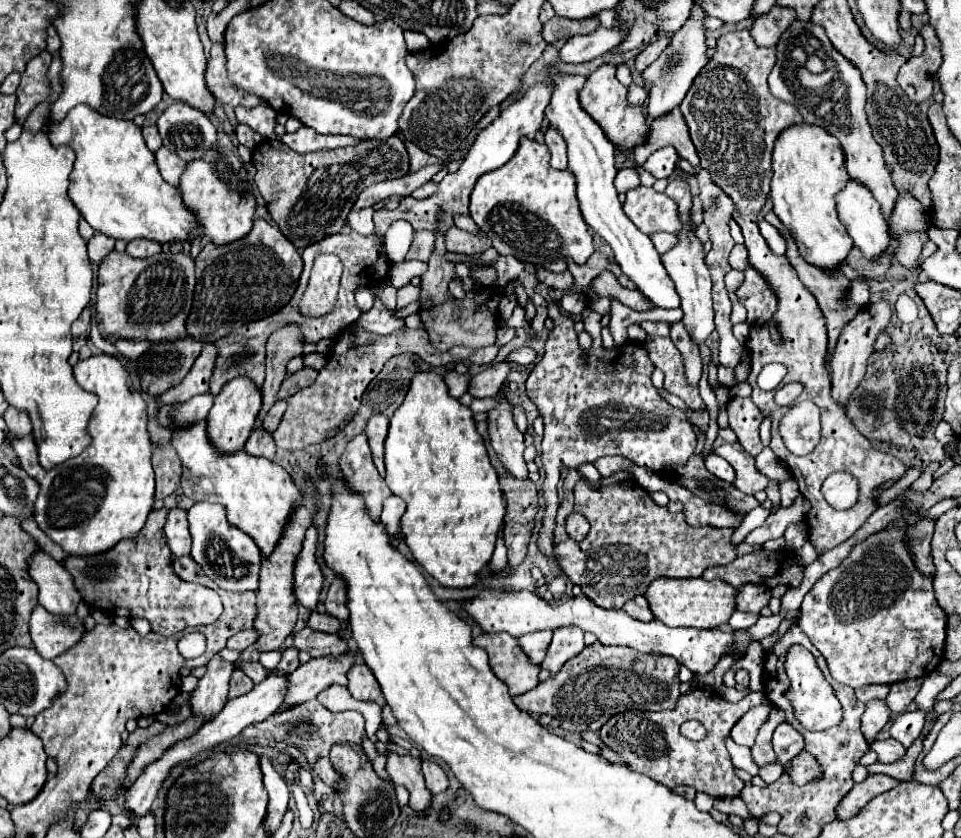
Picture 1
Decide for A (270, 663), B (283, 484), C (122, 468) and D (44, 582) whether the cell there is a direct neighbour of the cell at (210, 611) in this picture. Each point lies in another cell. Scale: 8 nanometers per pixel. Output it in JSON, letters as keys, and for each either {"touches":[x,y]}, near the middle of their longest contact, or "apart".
{"A":"apart","B":"apart","C":{"touches":[110,548]},"D":{"touches":[72,579]}}

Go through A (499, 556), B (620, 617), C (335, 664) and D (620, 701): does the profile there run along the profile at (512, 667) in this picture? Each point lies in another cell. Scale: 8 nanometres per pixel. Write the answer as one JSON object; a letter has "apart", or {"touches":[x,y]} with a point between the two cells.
{"A":"apart","B":{"touches":[500,631]},"C":"apart","D":{"touches":[527,691]}}

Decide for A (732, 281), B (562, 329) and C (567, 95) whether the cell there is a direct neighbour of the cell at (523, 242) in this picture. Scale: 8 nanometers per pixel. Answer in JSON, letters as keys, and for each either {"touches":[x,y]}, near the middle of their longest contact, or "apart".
{"A":"apart","B":"apart","C":{"touches":[577,202]}}

